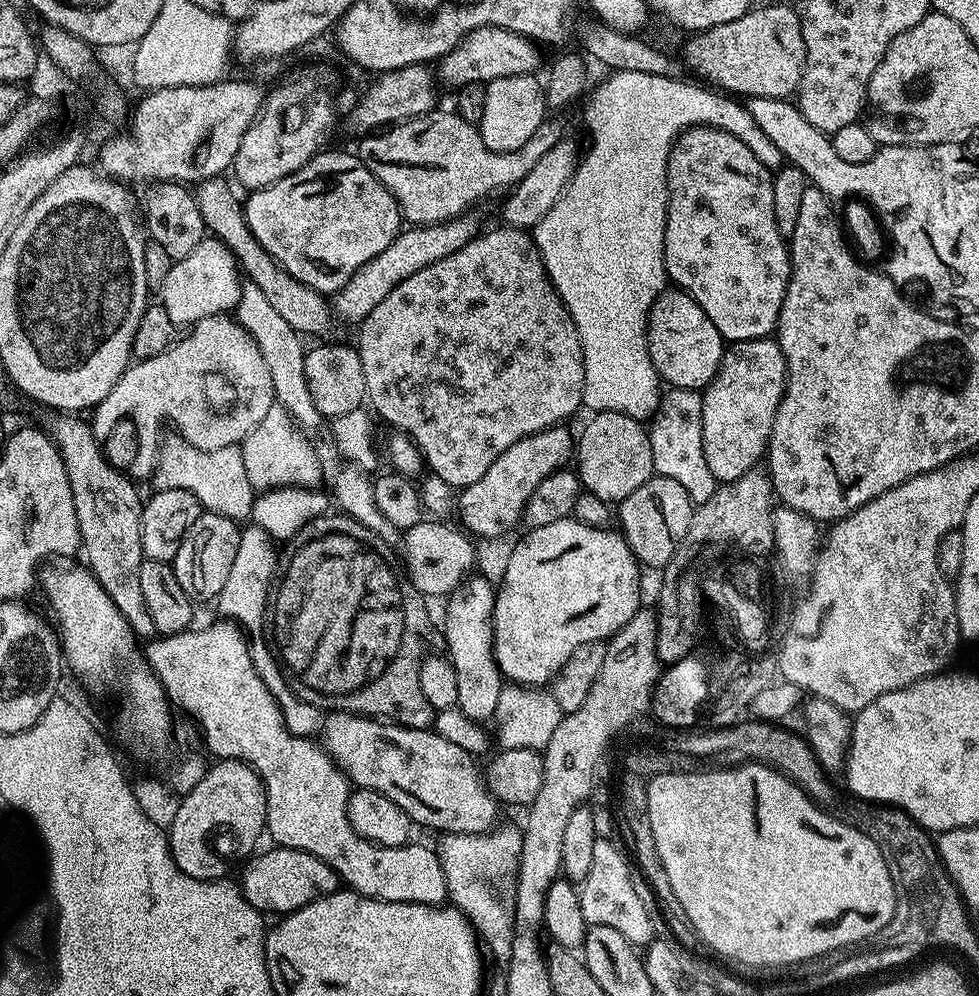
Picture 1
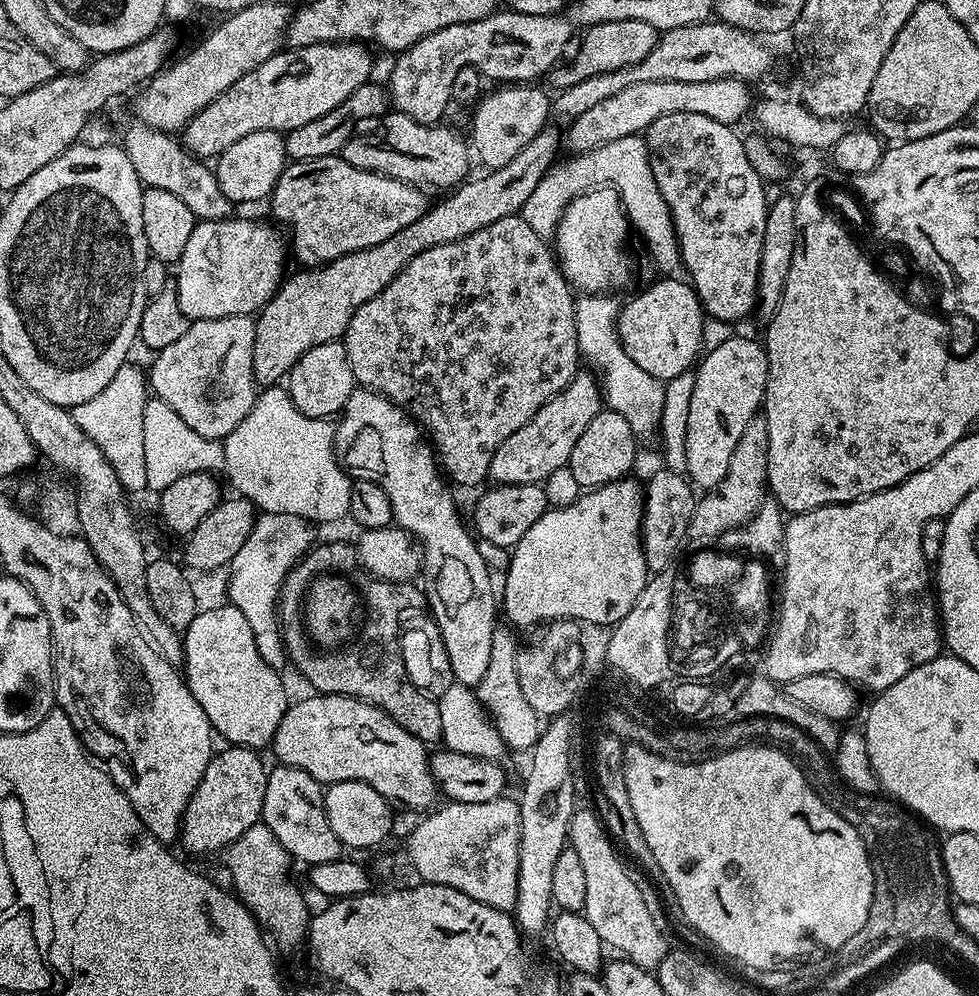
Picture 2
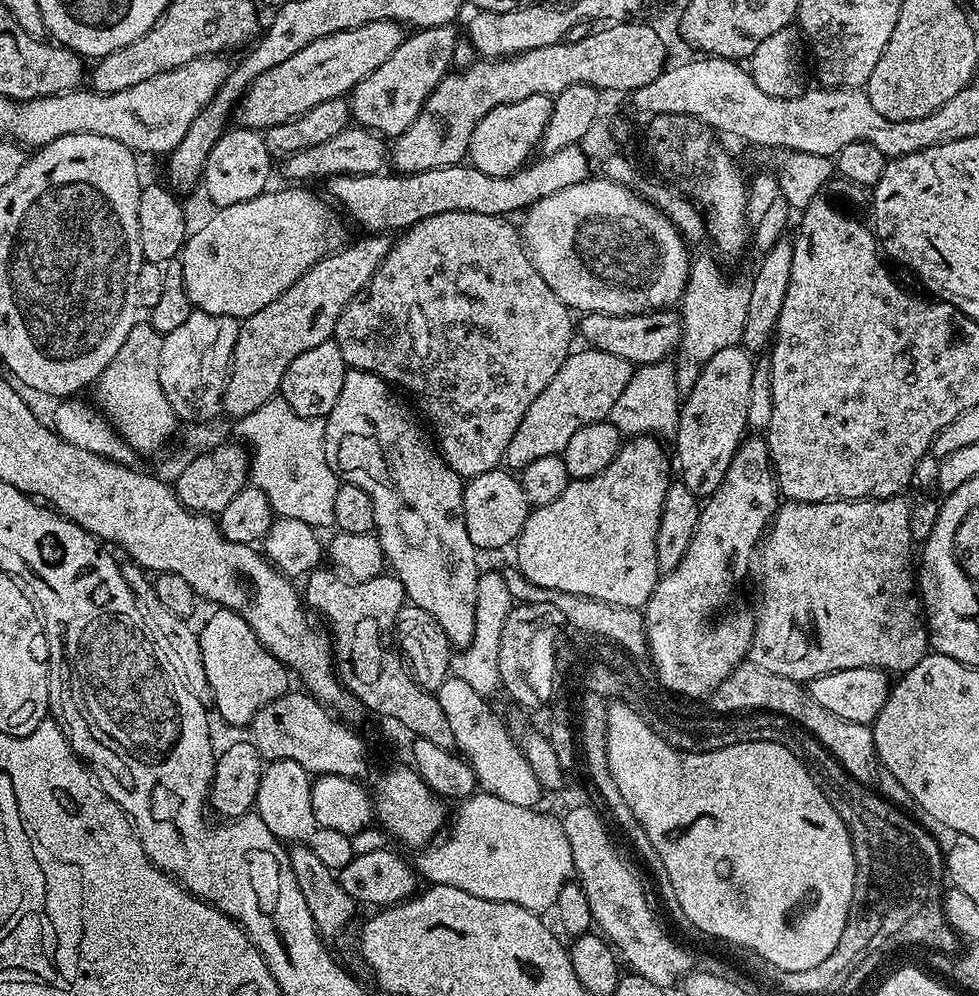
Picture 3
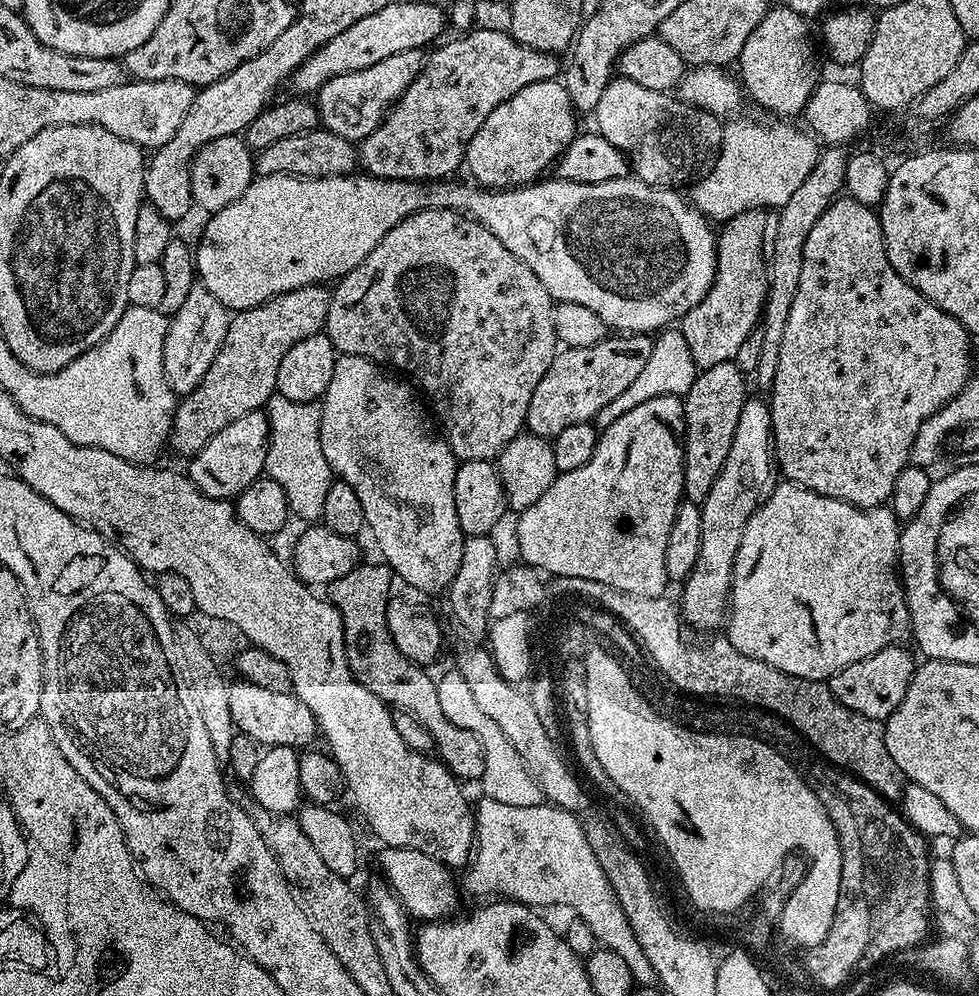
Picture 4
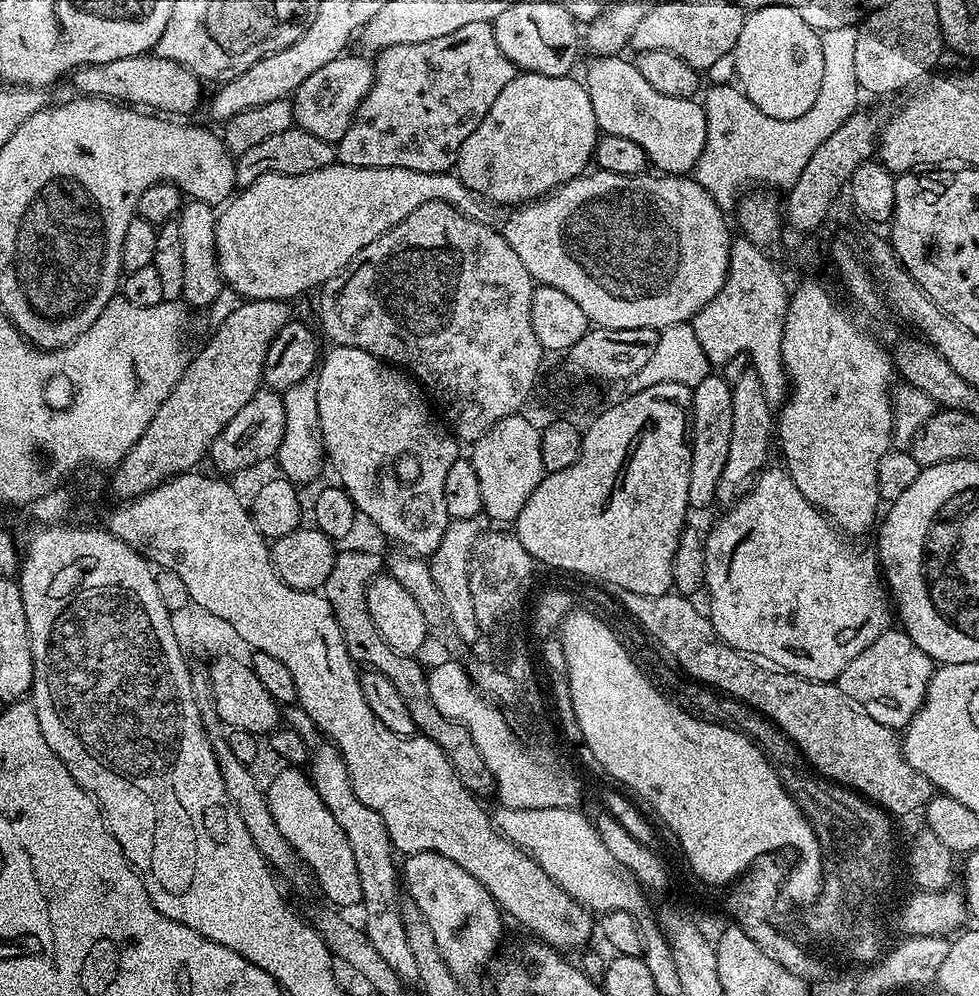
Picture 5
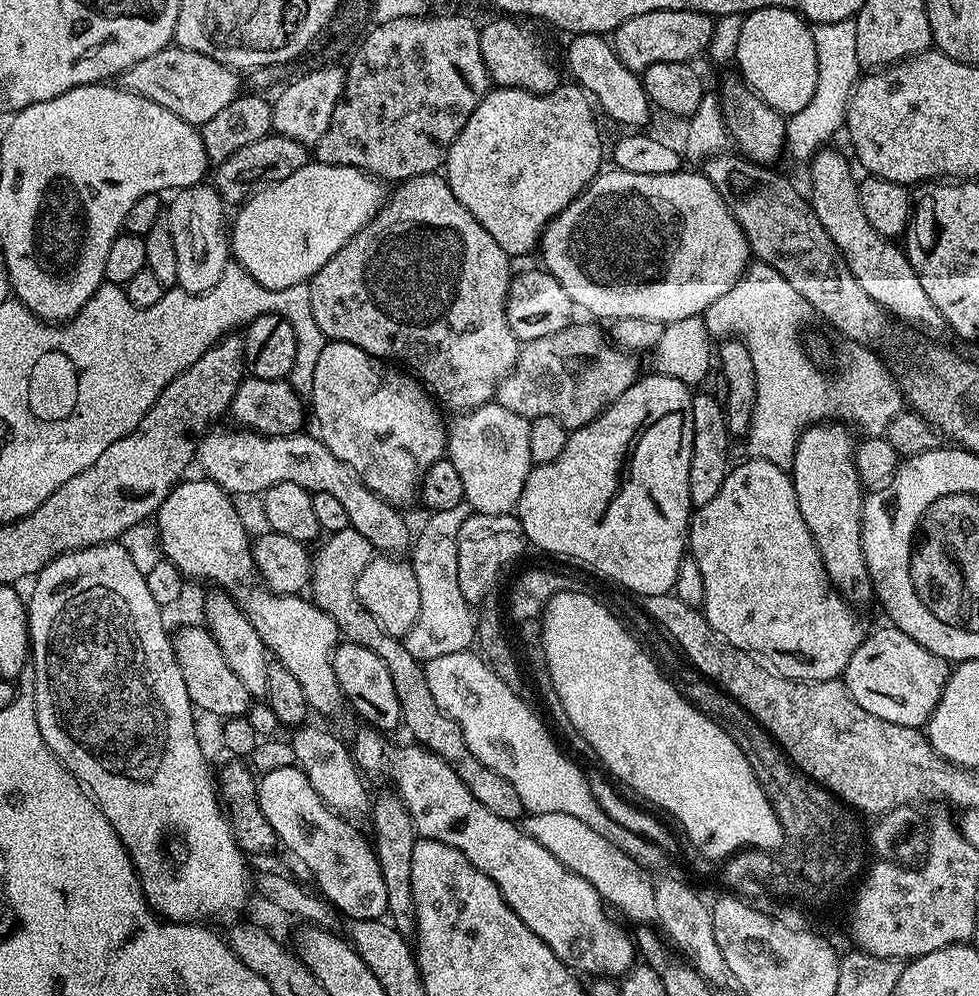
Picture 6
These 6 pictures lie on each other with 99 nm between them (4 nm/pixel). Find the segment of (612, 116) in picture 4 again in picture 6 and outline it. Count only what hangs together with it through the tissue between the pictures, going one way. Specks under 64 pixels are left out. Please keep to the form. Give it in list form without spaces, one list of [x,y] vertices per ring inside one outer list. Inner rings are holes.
[[[581,32],[573,35],[568,44],[568,68],[572,71],[571,79],[579,87],[591,90],[593,93],[604,92],[598,108],[605,112],[612,120],[620,124],[636,124],[632,126],[644,126],[648,120],[650,105],[648,95],[644,93],[644,81],[635,72],[631,72],[618,58],[611,43],[601,33]]]

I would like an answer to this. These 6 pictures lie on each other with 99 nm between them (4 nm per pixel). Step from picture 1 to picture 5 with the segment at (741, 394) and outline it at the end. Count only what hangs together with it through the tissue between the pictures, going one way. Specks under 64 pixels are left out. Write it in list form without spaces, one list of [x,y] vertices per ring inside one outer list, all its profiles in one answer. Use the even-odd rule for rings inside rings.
[[[709,374],[692,389],[692,407],[690,409],[690,490],[688,507],[708,508],[716,500],[718,482],[722,470],[726,467],[726,454],[730,451],[730,425],[732,425],[734,406],[732,405],[732,385],[726,383],[723,375]]]

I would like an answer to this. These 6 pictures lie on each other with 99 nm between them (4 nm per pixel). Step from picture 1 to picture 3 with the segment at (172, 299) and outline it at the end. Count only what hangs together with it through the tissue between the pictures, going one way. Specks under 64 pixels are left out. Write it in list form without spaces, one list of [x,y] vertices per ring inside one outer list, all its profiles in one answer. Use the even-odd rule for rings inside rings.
[[[304,186],[284,187],[288,188],[280,188],[277,192],[265,190],[261,196],[246,202],[216,208],[213,216],[185,240],[184,250],[178,259],[193,309],[242,321],[250,314],[258,314],[262,306],[270,306],[278,294],[294,286],[294,282],[298,282],[298,278],[302,278],[302,274],[306,274],[306,270],[310,270],[310,266],[317,264],[322,257],[345,247],[344,224],[336,217],[337,209],[323,195],[315,196]]]

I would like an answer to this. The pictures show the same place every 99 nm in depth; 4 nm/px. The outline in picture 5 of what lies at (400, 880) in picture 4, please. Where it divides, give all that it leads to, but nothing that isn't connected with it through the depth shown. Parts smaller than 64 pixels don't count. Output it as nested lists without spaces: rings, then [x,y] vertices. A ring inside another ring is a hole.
[[[413,852],[405,860],[408,861],[402,864],[403,887],[418,910],[426,914],[426,922],[430,922],[430,930],[434,930],[434,938],[438,938],[438,950],[448,969],[457,978],[465,978],[488,963],[489,967],[494,960],[492,952],[501,951],[505,917],[486,886],[482,886],[474,874],[466,874],[458,862],[442,858],[442,854]]]

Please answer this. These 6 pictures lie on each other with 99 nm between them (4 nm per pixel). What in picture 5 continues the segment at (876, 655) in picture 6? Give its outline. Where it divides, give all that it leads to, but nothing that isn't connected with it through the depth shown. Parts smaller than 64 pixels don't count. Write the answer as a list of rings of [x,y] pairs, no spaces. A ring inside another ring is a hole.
[[[889,630],[874,638],[874,642],[870,642],[870,646],[866,646],[866,650],[862,650],[846,670],[842,670],[838,683],[842,694],[866,710],[874,722],[903,730],[922,706],[933,671],[934,662],[926,650],[918,647],[904,631]]]

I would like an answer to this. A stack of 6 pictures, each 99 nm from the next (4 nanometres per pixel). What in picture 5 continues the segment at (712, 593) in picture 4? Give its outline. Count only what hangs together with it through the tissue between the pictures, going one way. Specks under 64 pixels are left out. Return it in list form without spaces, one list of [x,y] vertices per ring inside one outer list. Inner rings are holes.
[[[749,366],[738,377],[738,382],[732,384],[732,405],[730,451],[726,454],[726,467],[722,470],[716,491],[716,500],[724,503],[724,506],[731,505],[745,491],[749,481],[769,463],[768,446],[774,438],[774,406],[766,398],[766,390],[762,390],[762,378],[758,378],[755,368]]]

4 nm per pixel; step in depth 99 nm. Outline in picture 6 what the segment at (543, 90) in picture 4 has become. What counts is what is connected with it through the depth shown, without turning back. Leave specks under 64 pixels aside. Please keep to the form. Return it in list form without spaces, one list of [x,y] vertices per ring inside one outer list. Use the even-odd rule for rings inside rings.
[[[572,82],[561,83],[553,92],[548,92],[544,96],[536,96],[521,88],[493,87],[480,99],[474,114],[470,114],[466,126],[462,126],[458,138],[454,138],[454,142],[450,146],[446,165],[446,179],[454,198],[458,198],[458,202],[462,202],[462,206],[466,206],[466,210],[470,210],[470,214],[474,214],[474,218],[484,227],[486,234],[490,234],[490,238],[494,238],[494,242],[498,242],[498,246],[502,246],[502,250],[506,250],[509,258],[524,256],[531,248],[533,251],[539,245],[548,222],[553,220],[559,212],[566,210],[566,206],[570,206],[574,202],[574,198],[578,198],[581,192],[587,188],[589,182],[595,176],[599,176],[602,171],[600,159],[603,156],[605,159],[606,148],[600,145],[600,128],[596,125],[597,113],[594,111],[593,101],[592,104],[588,101],[588,96],[589,93],[585,89]]]

